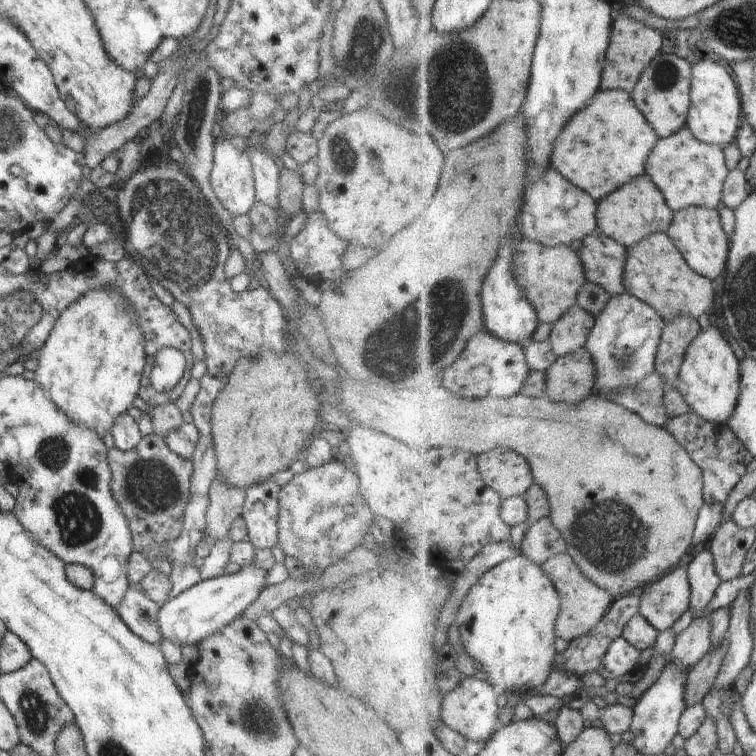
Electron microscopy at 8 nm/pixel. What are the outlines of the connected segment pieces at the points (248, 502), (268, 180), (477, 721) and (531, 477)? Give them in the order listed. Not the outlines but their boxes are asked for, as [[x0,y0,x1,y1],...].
[[241,477,280,549],[247,140,280,212],[441,676,503,742],[479,447,537,499]]

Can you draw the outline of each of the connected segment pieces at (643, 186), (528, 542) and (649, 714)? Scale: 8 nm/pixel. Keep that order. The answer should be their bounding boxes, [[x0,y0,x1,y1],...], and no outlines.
[[597,174,675,248],[522,517,569,566],[631,661,691,755]]

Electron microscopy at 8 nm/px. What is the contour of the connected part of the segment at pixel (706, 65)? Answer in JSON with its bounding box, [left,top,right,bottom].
[687,55,743,148]

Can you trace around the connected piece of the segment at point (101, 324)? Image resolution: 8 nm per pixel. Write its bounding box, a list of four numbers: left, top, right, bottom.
[33,287,145,439]

